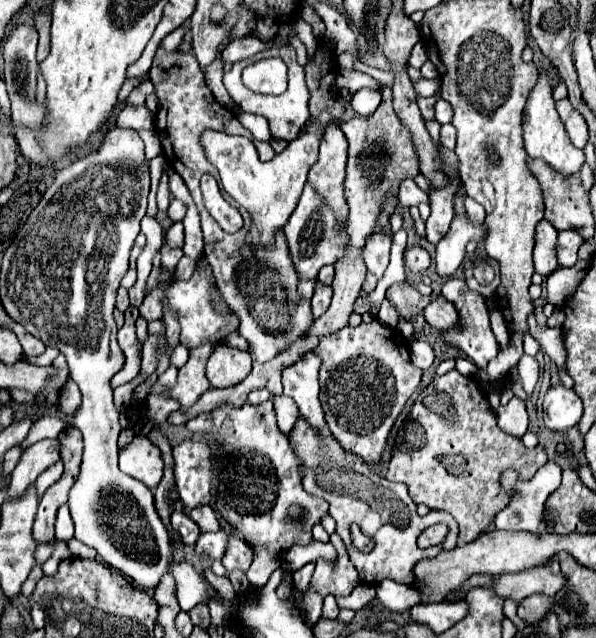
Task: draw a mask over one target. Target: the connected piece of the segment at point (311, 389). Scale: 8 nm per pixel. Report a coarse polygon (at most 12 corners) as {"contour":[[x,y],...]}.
{"contour":[[314,350],[282,370],[284,394],[318,432],[326,428],[318,400],[322,360]]}

